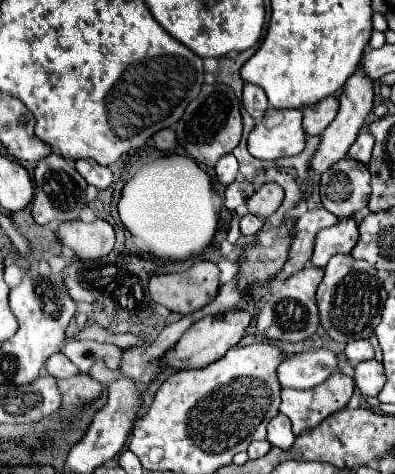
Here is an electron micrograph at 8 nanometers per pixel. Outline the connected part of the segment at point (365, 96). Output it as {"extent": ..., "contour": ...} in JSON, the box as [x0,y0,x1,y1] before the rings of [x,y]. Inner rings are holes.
{"extent":[304,69,374,193],"contour":[[[358,69],[354,73],[354,77],[350,77],[350,81],[346,81],[346,85],[344,85],[344,91],[340,95],[340,109],[338,109],[336,119],[320,135],[320,145],[318,145],[314,157],[310,159],[310,171],[308,171],[308,177],[306,177],[306,183],[304,183],[304,189],[306,189],[304,193],[312,193],[314,187],[320,183],[322,173],[326,169],[330,169],[332,165],[336,165],[338,161],[342,161],[348,155],[348,149],[356,141],[358,131],[364,125],[366,115],[372,111],[372,99],[374,99],[372,83],[366,83],[362,69]]]}

